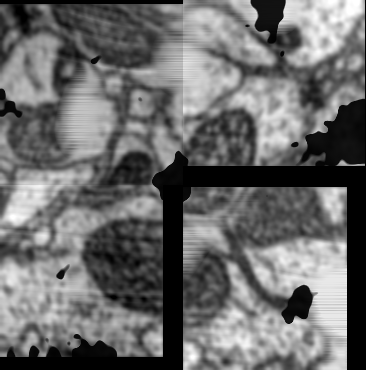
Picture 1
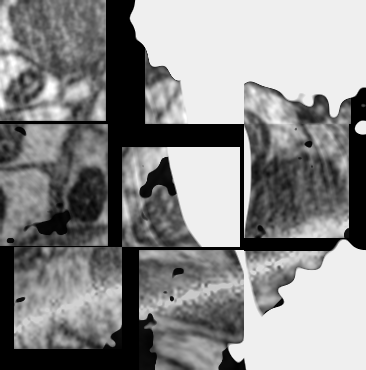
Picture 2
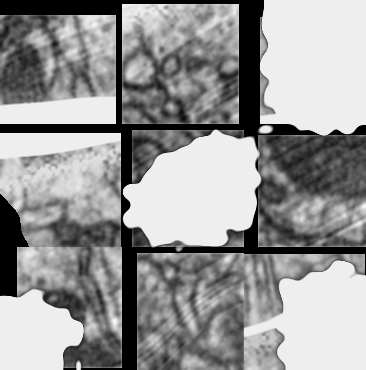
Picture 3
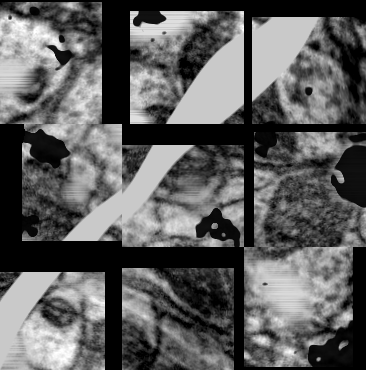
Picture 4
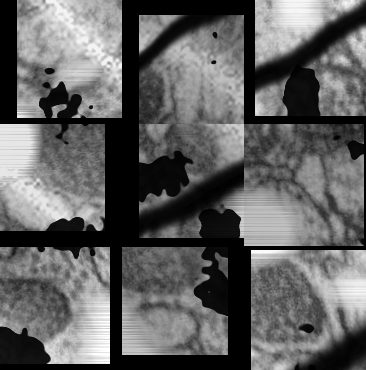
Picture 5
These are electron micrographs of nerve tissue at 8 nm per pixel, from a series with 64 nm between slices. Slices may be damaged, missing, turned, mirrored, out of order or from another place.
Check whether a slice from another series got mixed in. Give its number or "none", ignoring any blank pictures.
3

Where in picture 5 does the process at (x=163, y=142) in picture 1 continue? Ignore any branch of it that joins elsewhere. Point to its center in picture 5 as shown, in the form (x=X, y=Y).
(x=188, y=94)

